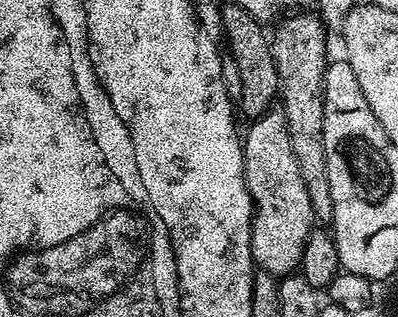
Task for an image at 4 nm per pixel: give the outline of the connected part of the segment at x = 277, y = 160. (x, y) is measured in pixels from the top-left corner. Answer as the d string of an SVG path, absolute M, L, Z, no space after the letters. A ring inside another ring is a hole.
M269 110L251 121L248 133L243 133L244 181L252 199L252 233L250 246L255 267L271 276L283 278L293 275L300 267L302 250L306 248L306 238L314 231L317 223L314 210L310 206L310 194L306 194L306 182L298 174L298 158L290 146L290 130L283 111Z

